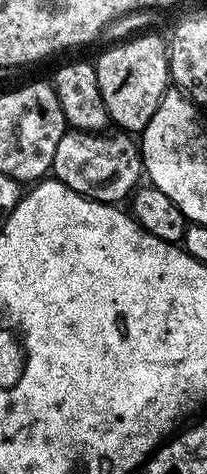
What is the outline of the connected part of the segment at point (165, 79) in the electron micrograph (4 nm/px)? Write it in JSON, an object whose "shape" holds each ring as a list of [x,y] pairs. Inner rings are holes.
{"shape":[[[136,36],[125,44],[106,49],[100,57],[95,57],[94,63],[98,90],[102,90],[102,102],[106,102],[109,121],[125,133],[143,133],[150,118],[154,118],[154,110],[158,110],[160,99],[170,88],[165,41],[160,41],[156,36]]]}

